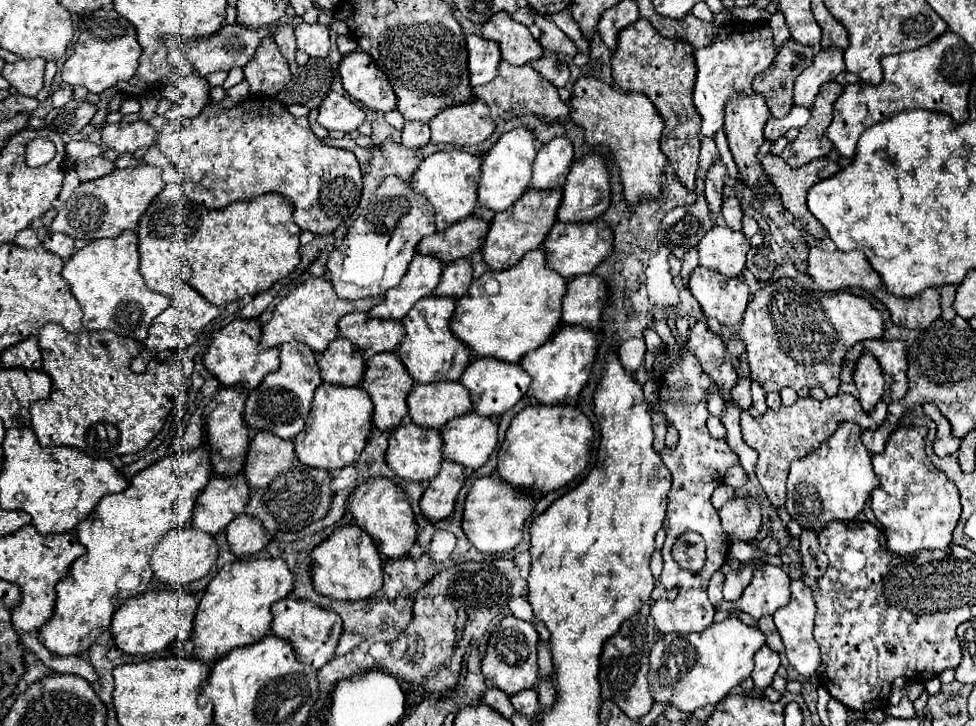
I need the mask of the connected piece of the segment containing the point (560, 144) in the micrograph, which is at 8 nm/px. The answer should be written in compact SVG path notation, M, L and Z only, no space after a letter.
M553 138L549 144L537 150L529 188L533 190L563 188L571 160L573 160L571 142L567 138Z

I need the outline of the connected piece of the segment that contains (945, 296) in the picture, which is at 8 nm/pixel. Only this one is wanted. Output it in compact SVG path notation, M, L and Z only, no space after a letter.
M941 286L939 288L939 294L941 294L941 318L943 320L951 320L955 318L955 310L953 310L953 298L955 298L955 292L957 292L957 286Z

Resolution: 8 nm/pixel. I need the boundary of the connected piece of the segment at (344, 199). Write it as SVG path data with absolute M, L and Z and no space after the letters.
M267 96L249 98L235 108L207 104L201 114L189 122L171 120L159 132L157 146L171 164L187 176L183 182L185 196L211 210L221 210L237 200L249 200L267 192L279 192L293 200L293 220L301 230L329 234L355 212L361 198L361 172L355 154L319 142L319 138L311 132L307 118L295 118L283 104Z

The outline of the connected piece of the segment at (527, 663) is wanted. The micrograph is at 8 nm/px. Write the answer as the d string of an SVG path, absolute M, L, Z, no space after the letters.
M505 616L491 632L483 658L483 674L493 686L501 688L509 696L533 688L537 680L537 642L539 634L531 622L519 620L515 616Z

